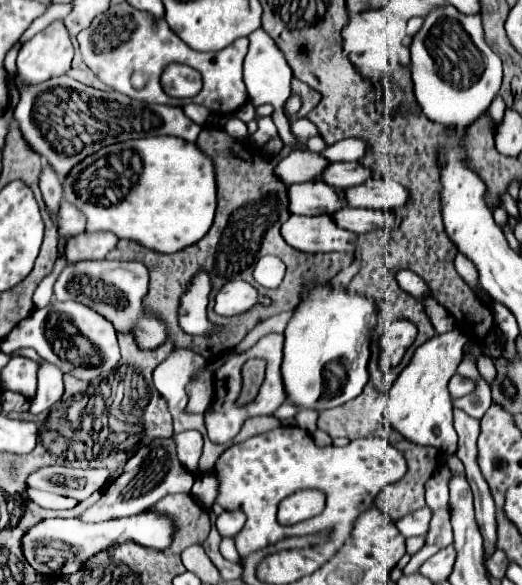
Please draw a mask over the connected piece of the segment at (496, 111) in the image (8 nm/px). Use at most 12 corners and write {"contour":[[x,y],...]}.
{"contour":[[496,97],[488,109],[494,119],[494,127],[502,123],[506,105],[502,97]]}

